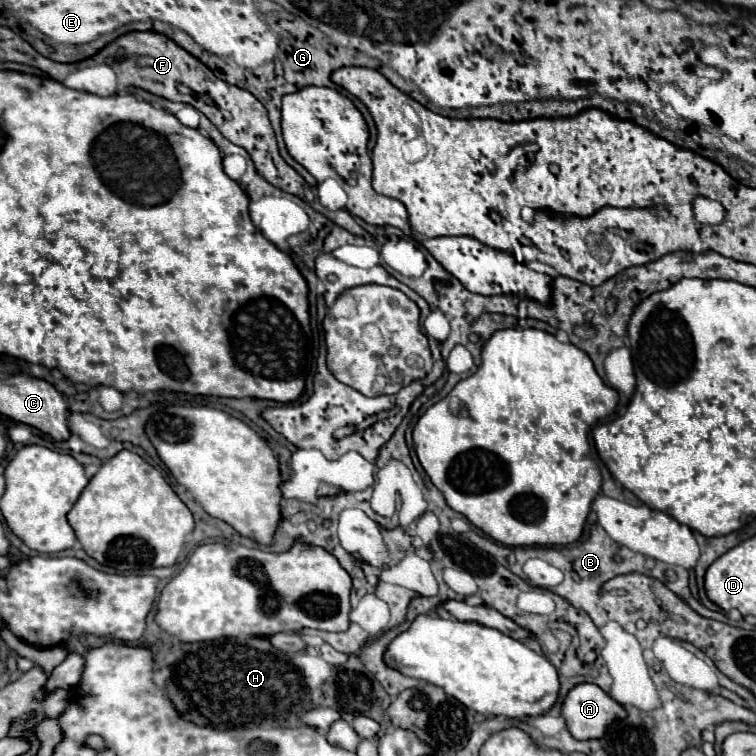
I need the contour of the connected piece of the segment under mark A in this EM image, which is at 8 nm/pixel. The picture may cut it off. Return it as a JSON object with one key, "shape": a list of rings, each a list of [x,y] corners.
{"shape":[[[597,684],[575,686],[561,710],[569,732],[577,740],[599,740],[615,720],[625,720],[627,712]]]}

